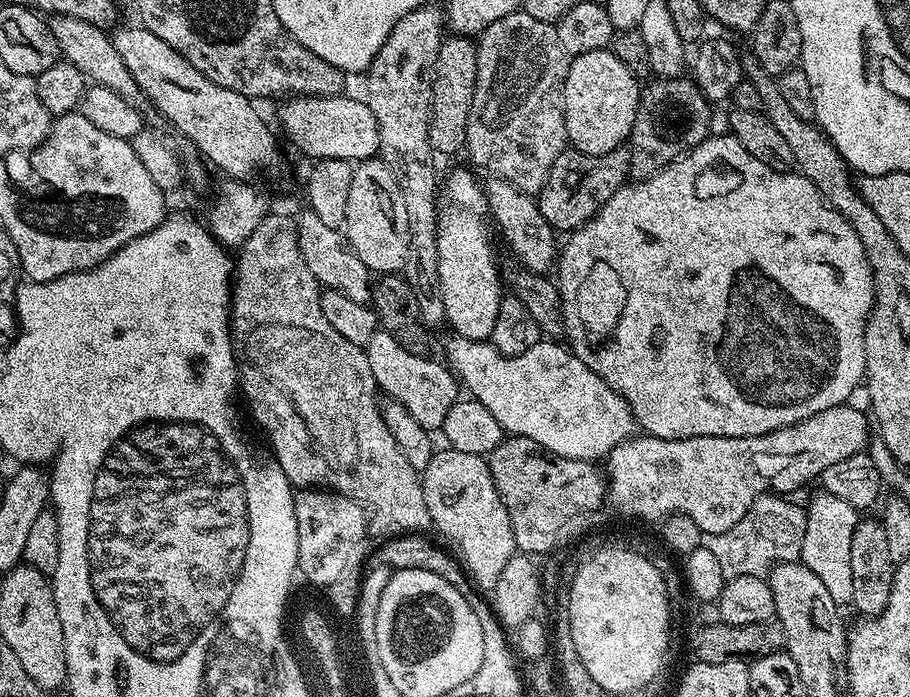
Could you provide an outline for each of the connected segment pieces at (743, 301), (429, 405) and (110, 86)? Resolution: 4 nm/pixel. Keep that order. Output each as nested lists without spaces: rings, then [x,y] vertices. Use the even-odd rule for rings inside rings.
[[[725,134],[725,136],[709,135],[708,139],[703,140],[697,148],[692,148],[684,153],[680,159],[673,160],[671,164],[667,164],[659,172],[653,172],[652,175],[637,179],[635,182],[625,183],[624,187],[619,188],[600,207],[593,220],[588,220],[565,240],[568,241],[565,244],[563,241],[558,252],[558,268],[560,264],[558,287],[567,347],[572,349],[575,356],[582,358],[582,362],[586,362],[586,366],[590,366],[590,370],[594,370],[594,374],[598,374],[598,378],[605,380],[628,403],[637,425],[649,436],[657,436],[663,440],[681,440],[682,438],[694,438],[695,436],[733,436],[734,438],[761,436],[767,432],[797,424],[799,420],[810,418],[822,410],[830,410],[839,404],[849,403],[853,399],[851,397],[852,391],[859,384],[861,387],[864,380],[864,367],[866,366],[864,331],[868,325],[868,315],[872,312],[872,299],[876,293],[872,285],[872,271],[868,265],[866,250],[862,250],[862,241],[858,239],[854,226],[850,226],[850,222],[846,222],[846,218],[842,218],[842,214],[838,214],[838,210],[834,210],[829,206],[824,195],[818,190],[818,186],[814,186],[814,182],[810,182],[810,178],[806,178],[796,170],[779,172],[762,162],[758,162],[758,158],[751,156],[746,150],[746,146],[742,146],[742,142],[738,142],[736,137],[731,134]]]
[[[377,330],[374,338],[366,345],[368,352],[369,377],[376,379],[376,384],[389,400],[397,400],[418,421],[418,426],[429,430],[443,429],[446,414],[450,414],[450,406],[458,399],[458,381],[447,363],[439,364],[436,360],[428,360],[427,355],[411,353],[391,337],[386,331]]]
[[[52,16],[48,20],[50,30],[54,34],[54,42],[58,42],[58,50],[61,57],[67,63],[78,66],[78,70],[91,83],[106,86],[106,90],[114,90],[126,102],[130,102],[136,108],[143,109],[146,101],[140,93],[138,82],[134,82],[134,74],[126,70],[126,64],[122,62],[122,56],[118,50],[114,50],[112,37],[107,31],[90,22],[82,22],[82,18],[73,16]]]

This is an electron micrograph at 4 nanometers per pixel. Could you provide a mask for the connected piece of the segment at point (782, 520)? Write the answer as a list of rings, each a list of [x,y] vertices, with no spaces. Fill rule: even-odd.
[[[764,493],[751,504],[750,510],[728,531],[701,535],[701,547],[710,551],[720,563],[725,579],[745,574],[765,577],[776,564],[800,560],[803,539],[806,538],[807,509],[790,501],[789,497]]]

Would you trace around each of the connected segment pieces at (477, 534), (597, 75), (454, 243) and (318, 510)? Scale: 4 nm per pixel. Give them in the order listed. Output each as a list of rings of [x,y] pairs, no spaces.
[[[447,446],[441,448],[441,452],[440,449],[433,451],[430,466],[426,466],[420,482],[422,494],[426,498],[426,510],[430,510],[432,528],[440,531],[457,548],[455,551],[473,585],[481,590],[491,590],[494,582],[498,582],[502,575],[506,562],[510,562],[510,558],[518,552],[514,542],[514,526],[510,526],[510,514],[500,497],[498,486],[494,484],[485,457],[478,454],[462,454],[462,450],[454,450]]]
[[[608,48],[571,57],[564,87],[568,144],[591,156],[610,154],[610,150],[621,147],[631,137],[641,91],[638,77]]]
[[[460,168],[457,172],[452,172],[448,177],[443,177],[442,191],[438,196],[438,211],[437,211],[437,250],[438,250],[438,275],[441,278],[442,299],[445,303],[445,318],[447,327],[452,327],[451,330],[455,335],[466,338],[467,340],[482,340],[487,341],[494,330],[494,322],[498,322],[498,306],[502,299],[502,291],[500,292],[500,284],[502,288],[502,272],[496,269],[496,252],[492,249],[492,232],[494,236],[494,228],[490,223],[490,217],[486,211],[488,207],[488,197],[484,194],[484,189],[476,180],[467,172],[466,169]]]
[[[300,490],[294,495],[294,518],[298,518],[298,572],[320,590],[338,580],[346,562],[357,555],[358,547],[368,532],[368,517],[364,505],[331,490]]]

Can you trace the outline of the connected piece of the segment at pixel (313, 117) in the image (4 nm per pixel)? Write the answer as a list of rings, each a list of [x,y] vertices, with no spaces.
[[[351,94],[343,96],[292,96],[280,108],[280,124],[284,132],[305,152],[318,160],[371,160],[379,153],[378,122],[371,113],[370,106],[363,99],[355,100]]]

